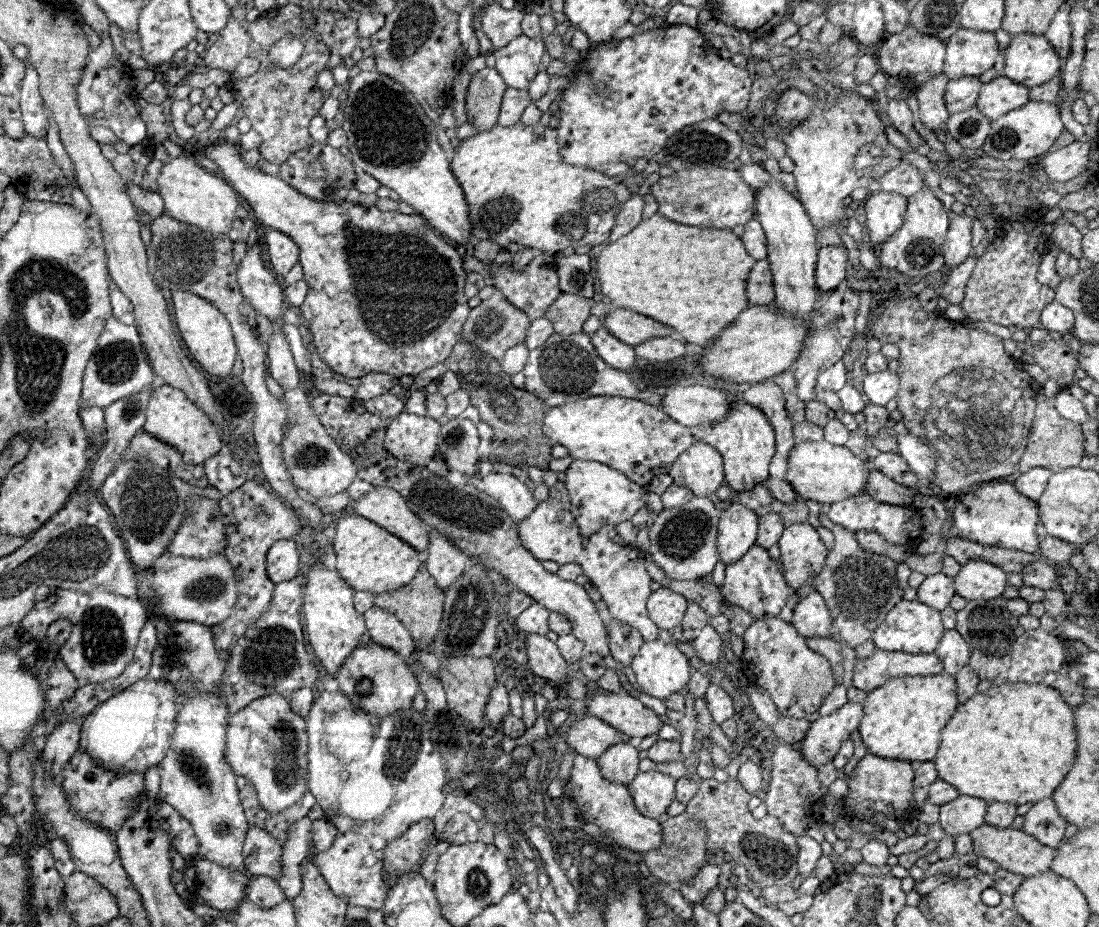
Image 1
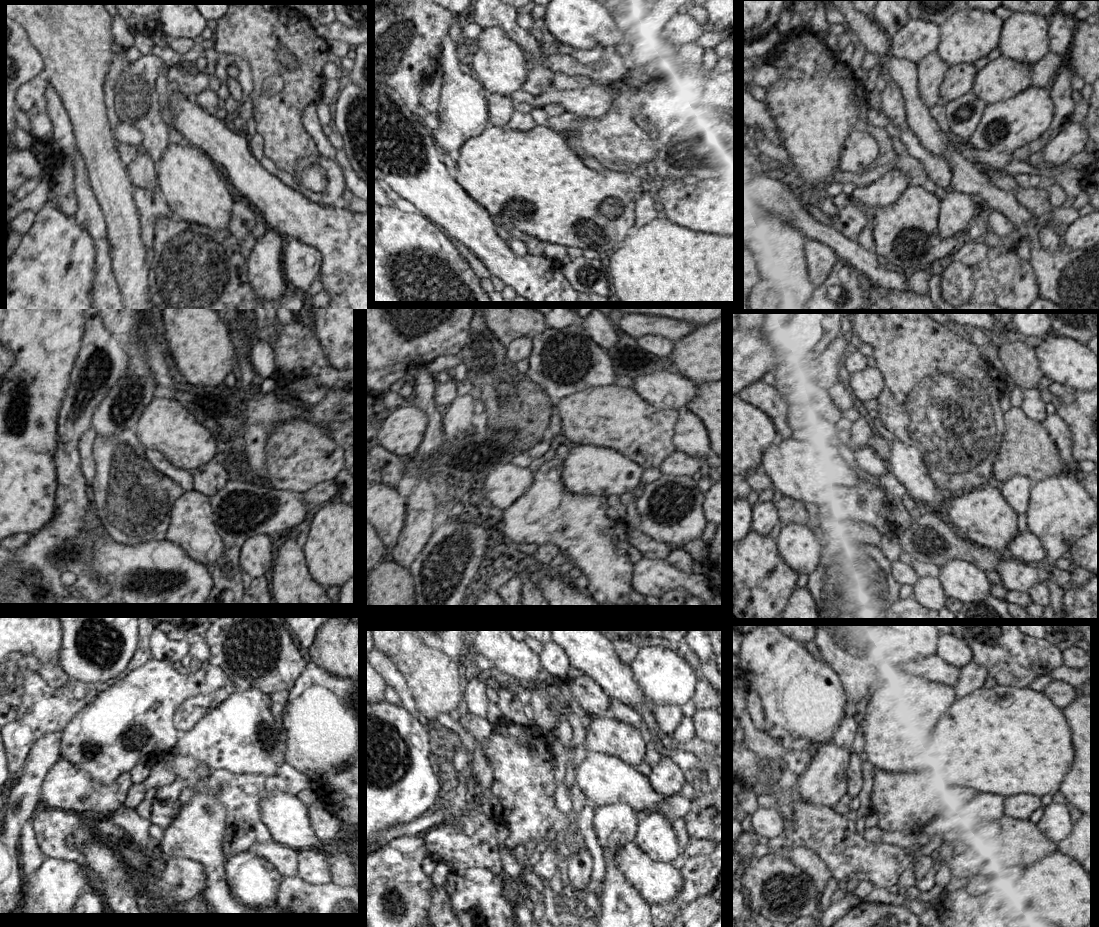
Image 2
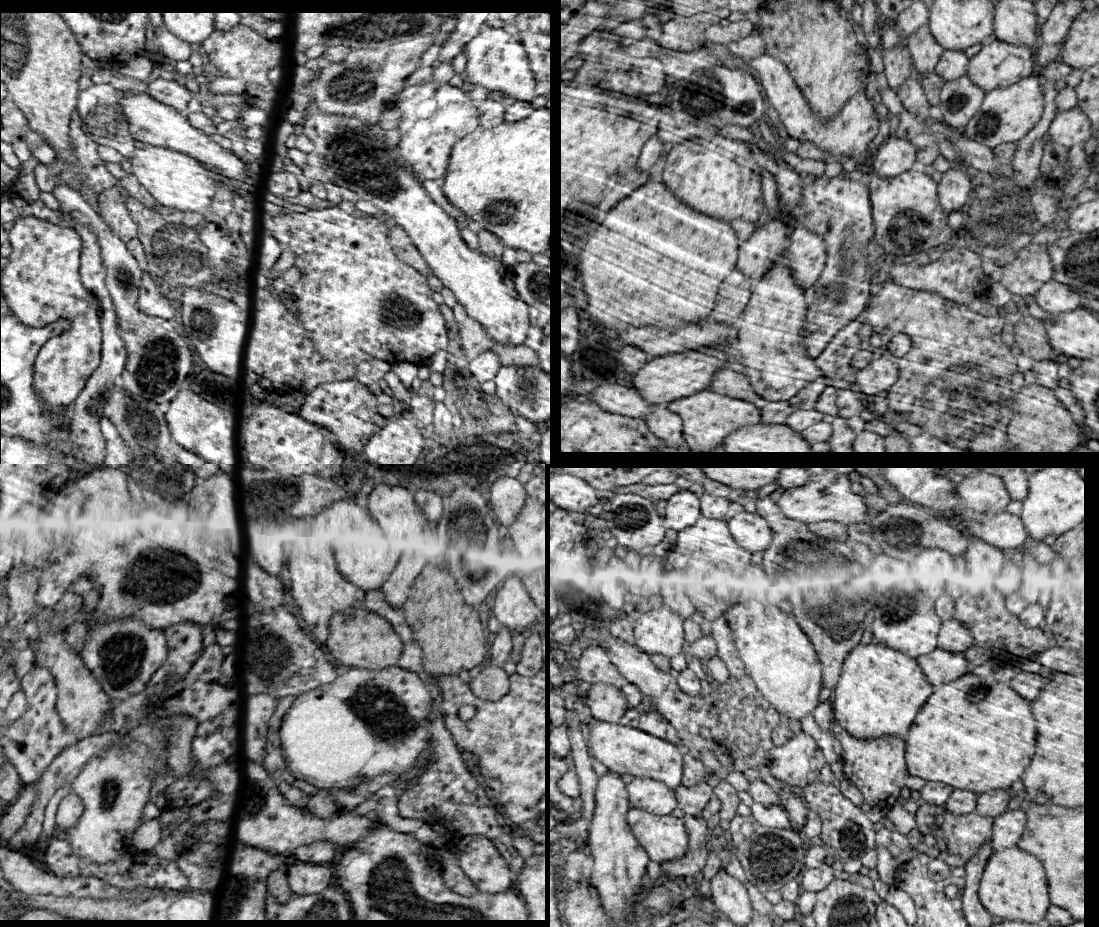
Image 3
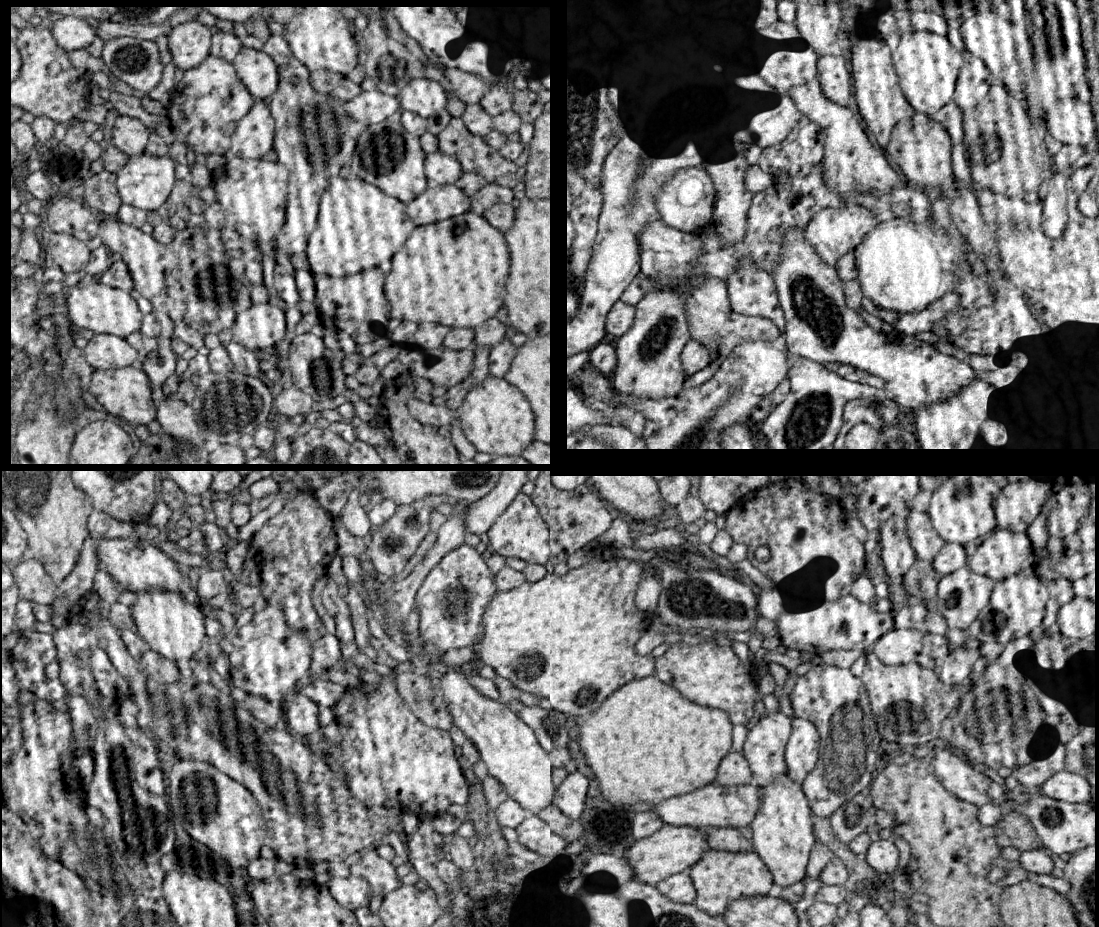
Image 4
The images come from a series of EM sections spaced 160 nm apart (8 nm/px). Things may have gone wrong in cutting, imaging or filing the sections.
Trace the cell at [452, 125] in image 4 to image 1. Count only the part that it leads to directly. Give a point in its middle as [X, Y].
[1002, 651]

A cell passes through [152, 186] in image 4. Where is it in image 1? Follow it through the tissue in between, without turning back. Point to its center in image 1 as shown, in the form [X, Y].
[662, 670]

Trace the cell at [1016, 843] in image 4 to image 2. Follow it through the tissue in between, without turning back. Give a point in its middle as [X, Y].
[1020, 361]

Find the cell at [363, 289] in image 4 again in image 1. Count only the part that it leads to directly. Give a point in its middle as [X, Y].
[886, 787]

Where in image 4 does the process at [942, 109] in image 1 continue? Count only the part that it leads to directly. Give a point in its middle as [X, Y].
[927, 545]

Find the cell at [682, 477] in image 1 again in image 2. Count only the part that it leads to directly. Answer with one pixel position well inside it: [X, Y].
[690, 437]

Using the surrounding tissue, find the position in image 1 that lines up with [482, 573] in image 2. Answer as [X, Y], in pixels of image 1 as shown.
[513, 589]

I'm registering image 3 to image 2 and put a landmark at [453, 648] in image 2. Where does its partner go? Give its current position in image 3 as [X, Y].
[485, 624]

